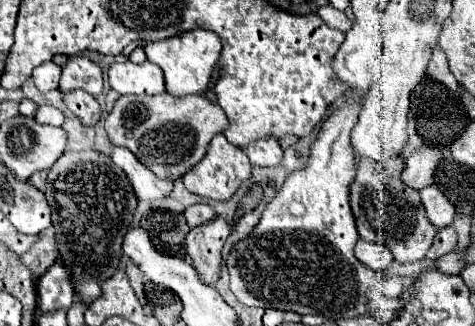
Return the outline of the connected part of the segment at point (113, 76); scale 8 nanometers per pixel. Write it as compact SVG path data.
M132 61L114 63L108 71L110 87L122 95L136 93L136 95L156 95L164 91L164 77L158 65L144 61L140 65Z

